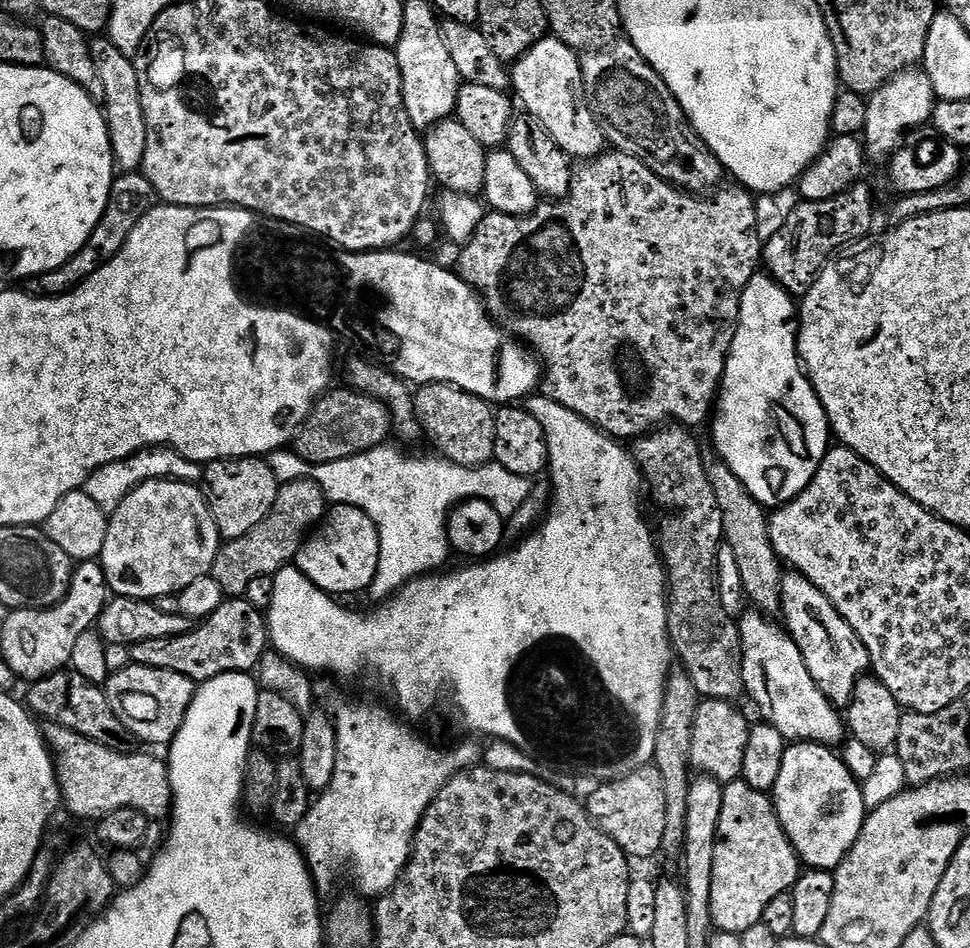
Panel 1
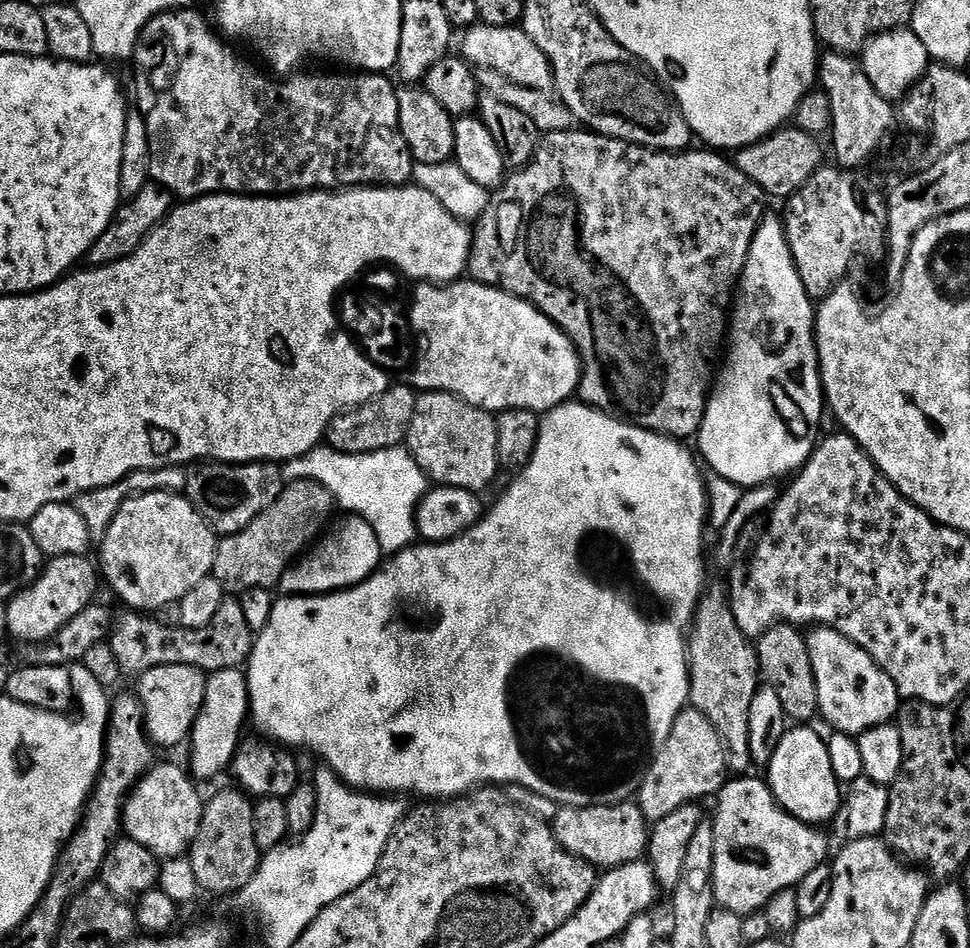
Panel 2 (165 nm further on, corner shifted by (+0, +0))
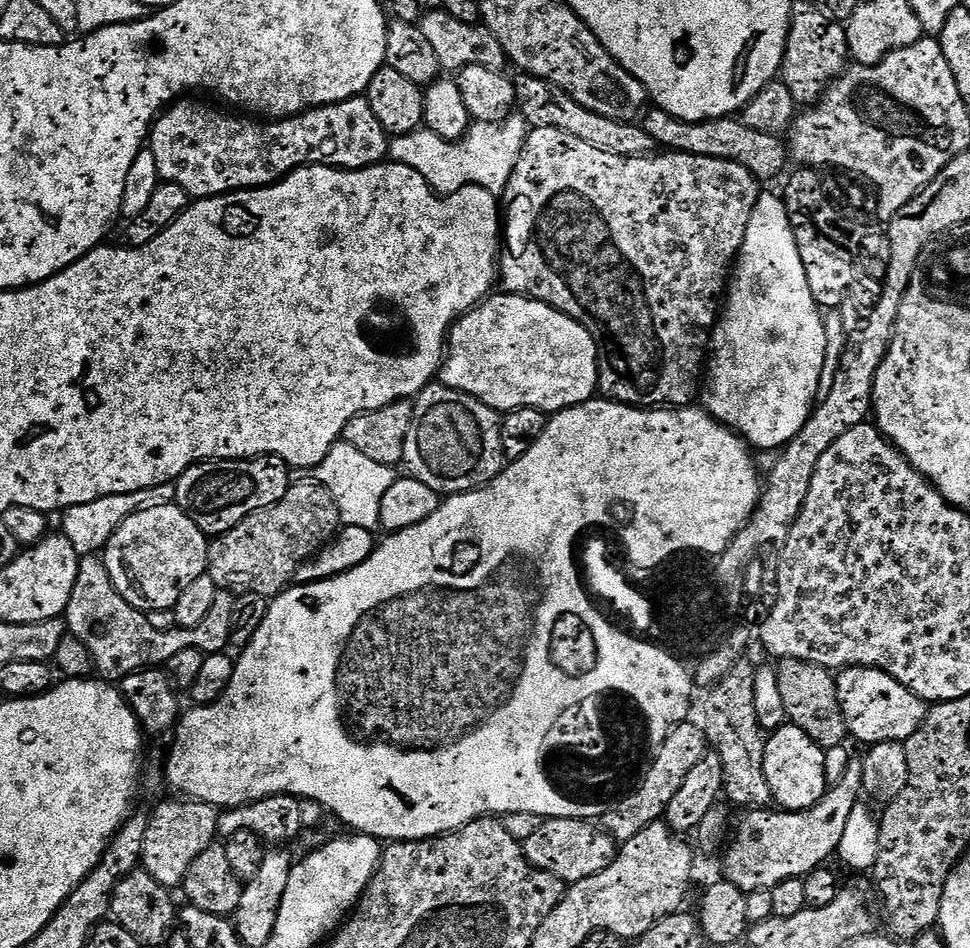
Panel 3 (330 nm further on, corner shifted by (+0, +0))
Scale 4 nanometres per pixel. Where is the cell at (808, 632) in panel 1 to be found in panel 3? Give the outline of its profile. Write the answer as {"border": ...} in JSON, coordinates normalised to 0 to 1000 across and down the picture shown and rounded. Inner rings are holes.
{"border":[[[871,705],[862,713],[862,731],[868,745],[870,765],[877,780],[888,781],[891,787],[909,783],[934,782],[953,761],[954,739],[934,728],[930,719],[918,715],[904,705]]]}

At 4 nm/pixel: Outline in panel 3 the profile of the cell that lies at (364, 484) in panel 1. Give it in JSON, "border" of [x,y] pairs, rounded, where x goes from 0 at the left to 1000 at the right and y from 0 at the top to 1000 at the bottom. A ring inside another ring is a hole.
{"border":[[[347,466],[332,483],[332,487],[324,495],[324,506],[337,517],[348,534],[351,552],[355,555],[369,555],[373,559],[387,562],[392,557],[392,539],[394,525],[398,525],[398,517],[406,513],[410,505],[409,495],[403,489],[385,487],[377,479],[365,475],[365,470]]]}

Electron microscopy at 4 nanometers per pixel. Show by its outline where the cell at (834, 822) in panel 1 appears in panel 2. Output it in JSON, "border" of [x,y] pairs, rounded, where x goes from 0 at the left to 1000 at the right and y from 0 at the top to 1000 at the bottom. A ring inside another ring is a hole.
{"border":[[[816,766],[809,771],[802,783],[802,791],[798,791],[798,800],[790,808],[790,823],[795,828],[801,846],[827,868],[849,871],[853,865],[863,864],[868,852],[868,827],[863,823],[860,811],[856,806],[856,795],[851,777],[845,777],[837,766]]]}

